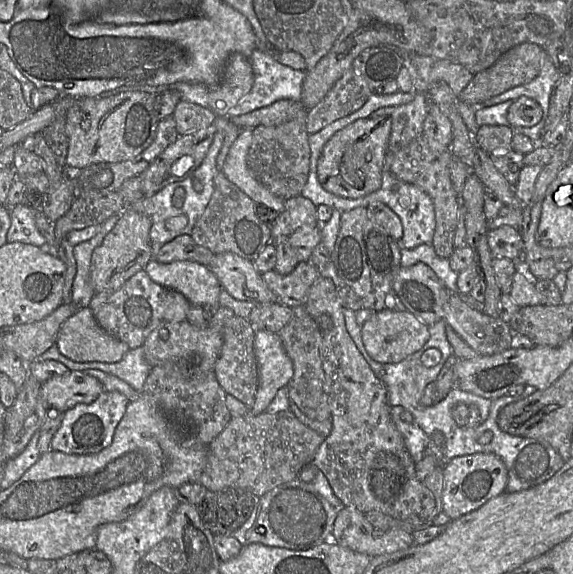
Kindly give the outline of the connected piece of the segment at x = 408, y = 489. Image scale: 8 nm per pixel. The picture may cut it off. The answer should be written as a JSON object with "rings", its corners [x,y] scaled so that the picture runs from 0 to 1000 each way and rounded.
{"rings":[[[555,481],[538,507],[531,533],[548,556],[560,547],[572,547],[581,561],[579,573],[564,580],[558,601],[567,652],[565,683],[578,714],[579,749],[553,782],[545,808],[567,828],[583,861],[600,882],[632,892],[654,920],[668,925],[696,920],[716,929],[747,920],[773,889],[775,814],[764,808],[738,838],[728,833],[724,805],[686,735],[674,672],[654,653],[606,577],[600,535],[590,517],[583,490],[572,483]]]}

